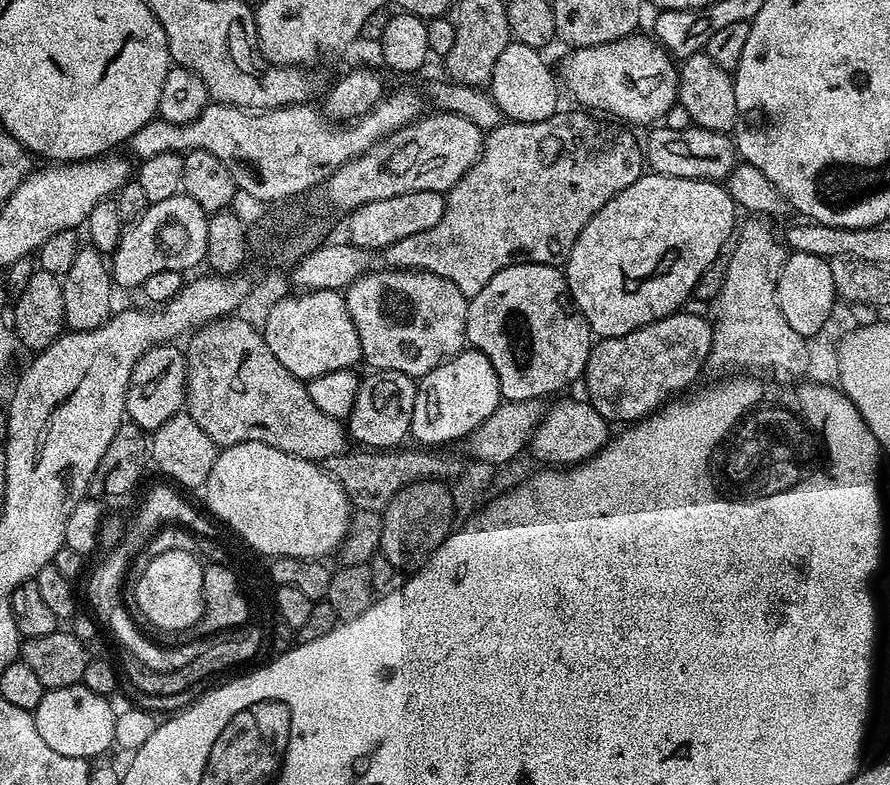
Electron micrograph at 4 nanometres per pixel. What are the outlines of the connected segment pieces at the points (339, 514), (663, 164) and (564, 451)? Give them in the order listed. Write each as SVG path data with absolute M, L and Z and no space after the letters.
M242 442L217 451L216 461L203 486L202 495L208 508L224 524L236 531L239 539L245 537L256 544L269 558L289 556L303 560L323 561L331 552L341 551L348 527L352 525L354 509L342 486L315 460L303 460L294 454L274 450L262 442Z
M663 126L651 129L648 144L643 145L646 164L657 176L723 181L738 163L738 149L723 132L711 132L695 126L686 130L670 130Z
M587 399L560 400L556 405L547 409L545 418L536 428L532 436L530 453L536 460L541 460L544 466L575 466L583 464L591 456L597 456L609 442L609 421L594 410L594 406Z

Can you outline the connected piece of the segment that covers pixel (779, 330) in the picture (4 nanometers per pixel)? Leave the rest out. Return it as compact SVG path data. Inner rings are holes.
M748 218L735 233L736 249L728 260L724 285L720 288L720 305L714 315L707 367L716 372L728 372L724 374L744 374L749 370L769 372L772 376L789 376L799 381L804 378L799 376L807 374L812 356L808 353L809 341L797 334L790 322L786 322L782 310L778 310L776 287L786 248L768 224L771 223L764 218Z

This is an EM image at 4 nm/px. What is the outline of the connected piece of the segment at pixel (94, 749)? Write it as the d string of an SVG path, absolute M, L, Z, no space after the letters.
M83 683L65 688L49 688L34 713L38 734L42 734L46 746L58 750L58 754L83 760L100 756L114 744L117 713L112 710L112 703L109 697L94 694L94 690L84 687Z

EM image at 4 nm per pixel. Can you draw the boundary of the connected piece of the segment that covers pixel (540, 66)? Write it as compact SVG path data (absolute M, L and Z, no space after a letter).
M510 42L506 50L502 50L498 62L494 62L490 95L505 121L542 122L561 107L558 76L553 65L551 68L544 61L544 55L541 49Z

